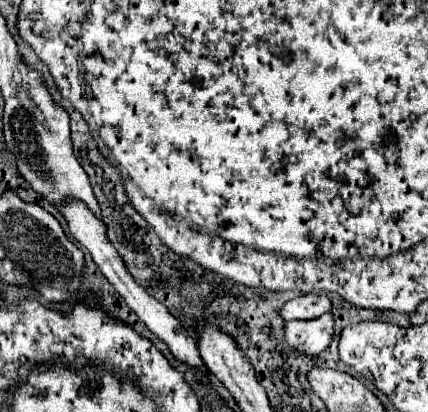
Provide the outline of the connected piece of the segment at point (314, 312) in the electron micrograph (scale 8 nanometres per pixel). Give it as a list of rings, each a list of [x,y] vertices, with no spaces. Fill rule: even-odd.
[[[305,294],[289,300],[281,308],[283,320],[313,320],[331,310],[331,302],[325,294]]]

